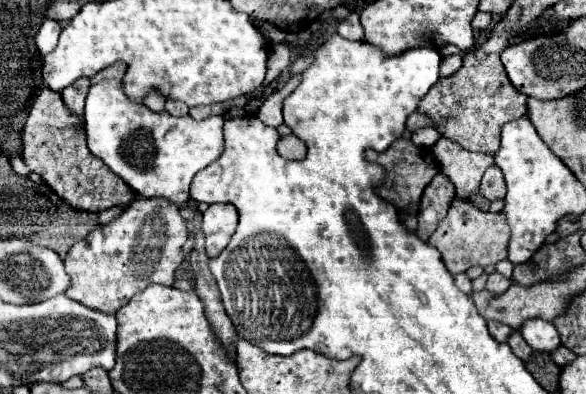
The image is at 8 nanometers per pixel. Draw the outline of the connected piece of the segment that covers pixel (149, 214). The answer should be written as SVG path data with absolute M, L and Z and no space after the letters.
M140 198L140 200L132 200L126 210L112 220L106 226L98 226L96 230L92 230L86 238L78 240L66 260L66 272L72 280L70 288L66 290L66 296L72 300L78 300L90 308L96 310L104 310L108 314L114 314L118 308L122 308L124 304L128 304L128 300L144 290L144 286L148 284L164 284L164 286L172 286L174 284L174 274L176 268L180 266L180 262L184 260L182 256L182 244L188 240L188 230L186 230L186 220L180 216L180 208L172 202L168 202L166 198Z

